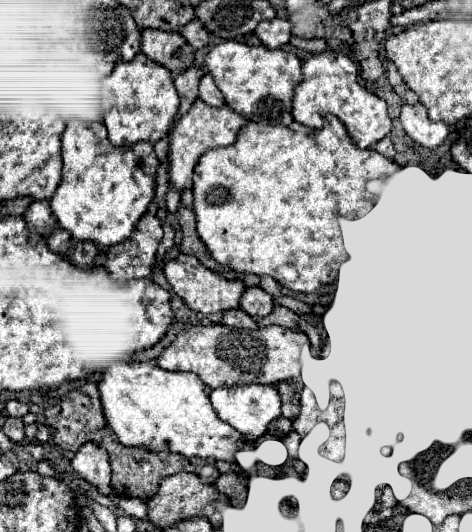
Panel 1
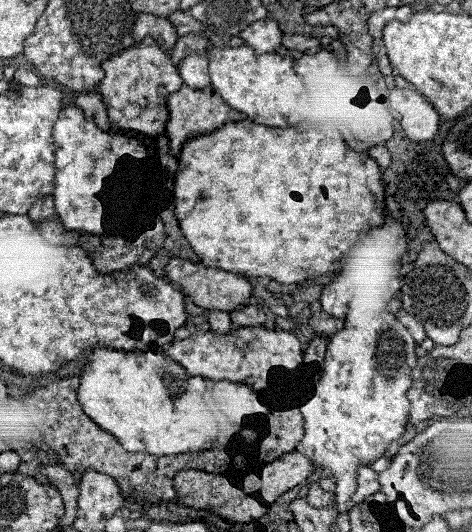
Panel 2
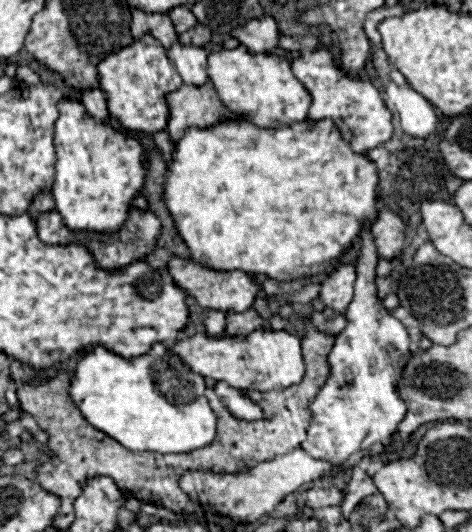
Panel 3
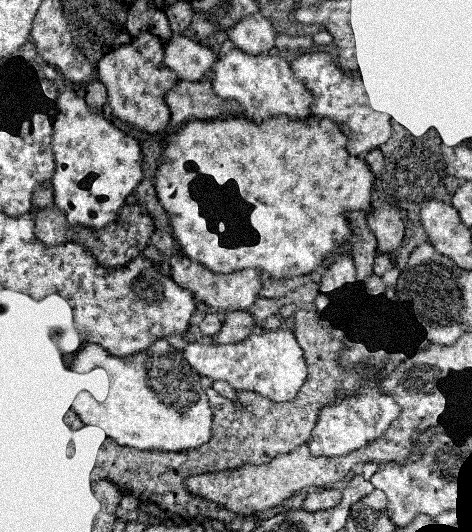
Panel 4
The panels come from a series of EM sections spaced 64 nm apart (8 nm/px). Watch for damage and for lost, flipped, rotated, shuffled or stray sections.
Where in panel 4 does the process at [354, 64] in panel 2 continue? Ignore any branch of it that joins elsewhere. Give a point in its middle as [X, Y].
[341, 17]

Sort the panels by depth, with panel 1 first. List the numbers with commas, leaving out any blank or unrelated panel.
1, 2, 3, 4

